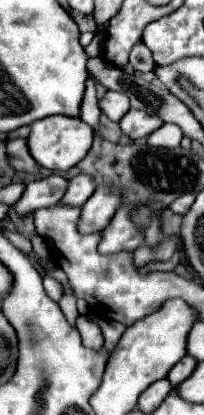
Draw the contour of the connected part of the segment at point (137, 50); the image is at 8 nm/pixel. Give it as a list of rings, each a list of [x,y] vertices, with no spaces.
[[[142,42],[134,44],[134,48],[130,52],[130,66],[140,72],[150,72],[156,68],[156,64],[152,60],[152,52],[150,52],[150,48],[146,48],[146,44],[142,44]]]

